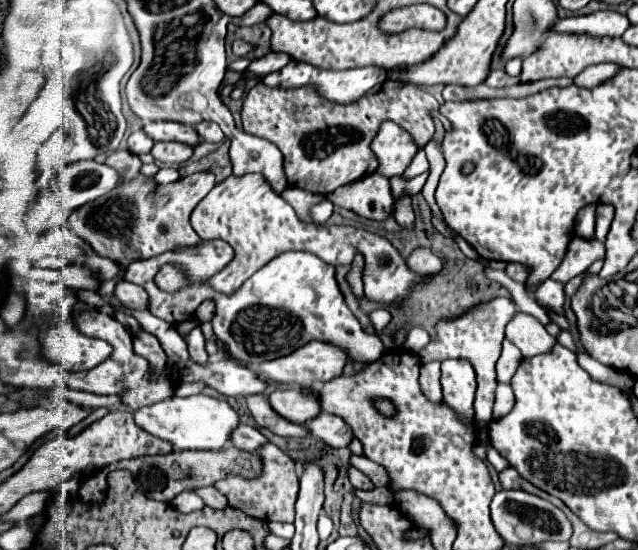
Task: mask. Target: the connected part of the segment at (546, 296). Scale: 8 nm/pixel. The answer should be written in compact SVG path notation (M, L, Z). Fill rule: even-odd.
M547 279L534 292L534 297L538 301L538 305L542 305L544 309L552 311L552 313L564 313L564 285L556 283L552 279Z

